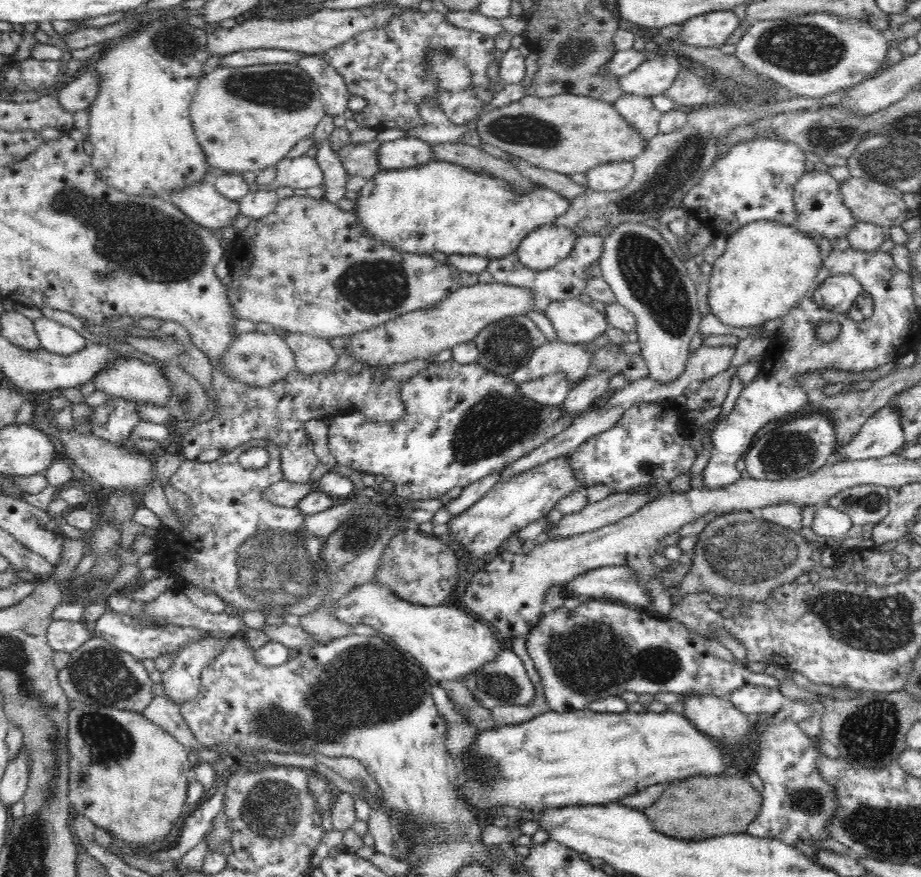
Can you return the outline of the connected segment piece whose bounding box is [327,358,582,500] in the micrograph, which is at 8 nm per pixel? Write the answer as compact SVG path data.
M451 358L446 362L434 362L415 376L402 380L401 388L400 401L404 403L406 413L399 421L382 423L368 419L360 412L335 415L327 435L330 454L339 464L361 473L383 474L385 480L394 482L394 492L408 500L436 499L454 486L464 488L488 474L500 472L564 432L572 420L582 416L578 412L571 416L563 406L542 406L523 396L518 384L510 377L488 370L480 361L458 364Z

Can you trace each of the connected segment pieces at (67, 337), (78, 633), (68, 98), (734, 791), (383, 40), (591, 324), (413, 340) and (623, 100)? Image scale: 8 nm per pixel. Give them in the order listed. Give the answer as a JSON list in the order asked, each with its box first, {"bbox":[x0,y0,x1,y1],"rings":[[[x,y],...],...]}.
[{"bbox":[33,317,90,355],"rings":[[[43,317],[33,322],[40,345],[48,352],[69,355],[84,350],[90,344],[78,332],[54,320]]]},{"bbox":[47,620,93,652],"rings":[[[53,620],[47,630],[49,645],[60,652],[74,652],[93,637],[84,621]]]},{"bbox":[57,69,100,114],"rings":[[[85,69],[77,79],[61,87],[57,95],[58,102],[72,114],[78,110],[86,110],[96,98],[100,81],[97,70]]]},{"bbox":[643,773,764,841],"rings":[[[727,773],[724,775],[712,775],[708,777],[692,778],[684,780],[680,784],[675,783],[664,791],[664,796],[652,806],[648,806],[643,812],[650,822],[651,829],[661,832],[672,838],[689,839],[694,841],[704,841],[710,837],[732,833],[746,833],[748,826],[760,814],[764,796],[762,792],[756,791],[746,774]]]},{"bbox":[322,7,502,131],"rings":[[[412,7],[392,18],[390,24],[364,30],[348,42],[326,50],[322,58],[346,81],[351,95],[366,99],[364,109],[353,113],[354,120],[372,129],[401,128],[408,131],[424,126],[418,104],[435,91],[456,92],[474,88],[474,94],[470,90],[460,102],[452,98],[450,112],[444,112],[452,124],[475,121],[483,106],[502,88],[497,84],[489,85],[490,79],[486,75],[489,64],[498,64],[494,50],[495,37],[458,28],[438,11],[422,12],[418,7]]]},{"bbox":[546,299,608,344],"rings":[[[580,299],[552,302],[546,309],[546,316],[552,322],[558,341],[569,344],[590,344],[600,334],[605,334],[608,322],[605,315],[593,308],[592,304],[583,304]]]},{"bbox":[345,282,535,367],"rings":[[[498,282],[461,286],[457,292],[434,307],[406,312],[382,327],[349,337],[350,342],[345,349],[352,351],[356,360],[370,367],[424,360],[436,356],[442,350],[452,350],[458,344],[474,341],[490,324],[511,318],[510,316],[526,315],[533,310],[534,304],[535,295],[520,286],[508,286]]]},{"bbox":[613,93,663,141],"rings":[[[624,93],[613,105],[646,141],[660,133],[659,120],[663,112],[654,107],[652,97]]]}]

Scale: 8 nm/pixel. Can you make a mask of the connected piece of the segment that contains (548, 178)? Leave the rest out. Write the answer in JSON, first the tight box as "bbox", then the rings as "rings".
{"bbox":[510,155,588,200],"rings":[[[510,155],[510,160],[524,178],[532,180],[537,186],[549,188],[568,200],[582,195],[588,188],[588,186],[576,184],[568,175],[544,170],[544,168],[527,163],[520,157]]]}

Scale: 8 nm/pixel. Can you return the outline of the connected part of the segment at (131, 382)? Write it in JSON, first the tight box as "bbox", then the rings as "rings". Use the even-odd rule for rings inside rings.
{"bbox":[91,357,172,406],"rings":[[[134,357],[110,361],[100,372],[96,373],[96,376],[92,377],[91,381],[95,384],[96,391],[106,392],[108,395],[125,400],[134,400],[140,405],[166,406],[172,394],[170,381],[155,364],[144,363]]]}

